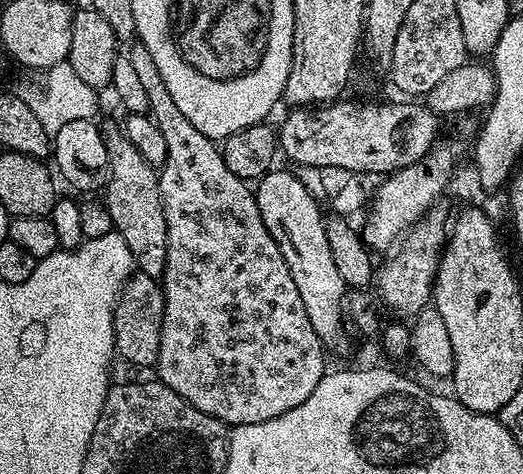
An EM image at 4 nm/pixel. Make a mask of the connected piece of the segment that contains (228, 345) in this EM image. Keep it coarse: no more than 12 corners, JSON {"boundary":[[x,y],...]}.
{"boundary":[[149,48],[165,136],[158,381],[228,427],[325,373],[254,189]]}

